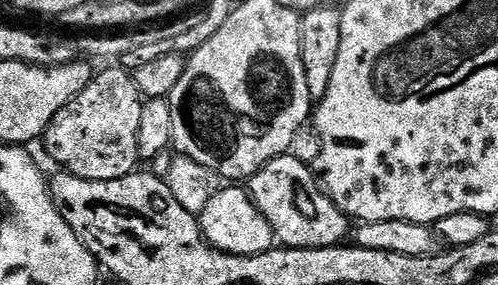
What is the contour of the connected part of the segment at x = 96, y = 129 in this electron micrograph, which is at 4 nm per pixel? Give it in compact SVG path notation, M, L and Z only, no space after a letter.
M123 68L115 69L99 71L92 83L50 120L42 145L61 171L86 180L118 180L137 169L136 162L141 161L138 123L144 102L135 77Z

